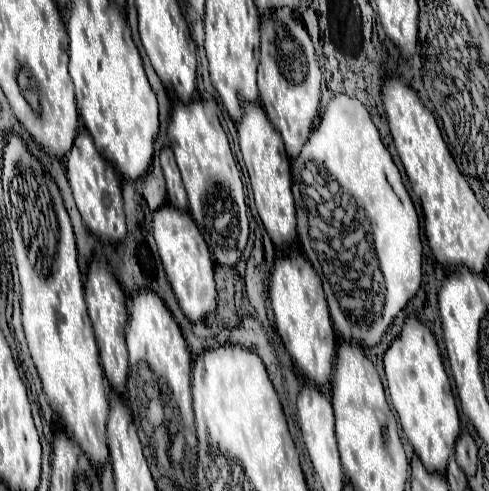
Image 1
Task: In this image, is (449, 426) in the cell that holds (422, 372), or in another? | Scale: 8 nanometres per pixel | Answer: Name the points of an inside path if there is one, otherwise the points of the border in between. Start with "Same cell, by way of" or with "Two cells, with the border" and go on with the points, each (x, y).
Same cell, by way of (434, 399)

